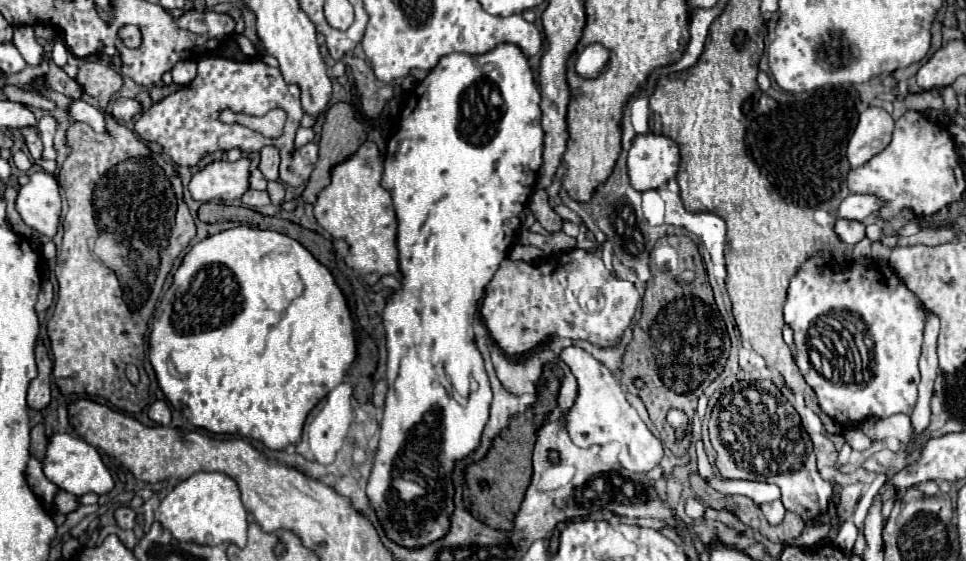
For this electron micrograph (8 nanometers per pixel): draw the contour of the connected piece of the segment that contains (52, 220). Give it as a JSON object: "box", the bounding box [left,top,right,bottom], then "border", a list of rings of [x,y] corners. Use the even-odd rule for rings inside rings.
{"box":[17,170,61,238],"border":[[[43,170],[29,174],[29,182],[19,188],[17,212],[27,226],[53,238],[61,214],[61,196],[55,178]]]}

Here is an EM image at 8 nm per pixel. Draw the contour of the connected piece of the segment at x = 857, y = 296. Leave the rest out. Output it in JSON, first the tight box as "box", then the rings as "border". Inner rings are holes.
{"box":[783,252,927,426],"border":[[[819,252],[807,258],[791,278],[783,312],[785,324],[789,324],[795,334],[795,362],[805,382],[815,390],[819,406],[833,420],[837,420],[841,426],[849,426],[853,422],[863,422],[871,416],[885,418],[897,412],[911,414],[917,402],[917,362],[921,356],[927,312],[921,298],[901,280],[897,280],[895,272],[889,266],[867,268],[865,264],[851,262],[849,266],[843,266],[839,268],[839,272],[835,272],[827,266],[823,254]],[[839,310],[859,314],[867,322],[867,332],[875,342],[875,370],[871,370],[871,380],[859,386],[851,386],[845,382],[827,382],[827,378],[823,378],[823,374],[819,374],[819,370],[815,370],[811,366],[811,360],[807,358],[809,328],[819,316]]]}

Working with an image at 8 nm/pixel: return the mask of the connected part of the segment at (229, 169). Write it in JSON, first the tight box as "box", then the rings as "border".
{"box":[189,156,251,202],"border":[[[241,156],[237,162],[215,160],[203,170],[195,172],[189,182],[189,192],[197,202],[211,202],[213,198],[229,202],[241,198],[249,190],[251,160]]]}

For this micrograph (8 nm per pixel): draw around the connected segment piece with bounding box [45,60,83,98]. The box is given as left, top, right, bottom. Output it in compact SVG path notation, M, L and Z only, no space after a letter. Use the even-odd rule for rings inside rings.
M49 60L48 63L49 72L45 78L50 88L56 92L63 92L63 94L69 96L69 98L81 98L81 94L83 94L83 92L81 92L81 86L79 86L75 80L69 80L67 74L63 74L63 72L55 66L55 63L52 60ZM55 72L61 76L61 80L55 80L55 78L53 78Z

